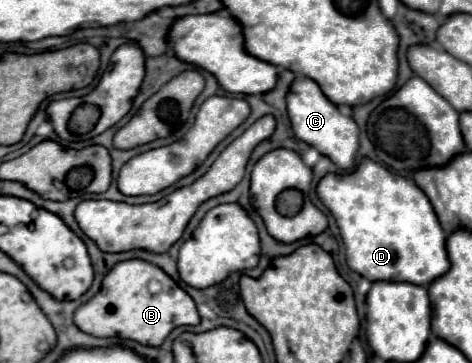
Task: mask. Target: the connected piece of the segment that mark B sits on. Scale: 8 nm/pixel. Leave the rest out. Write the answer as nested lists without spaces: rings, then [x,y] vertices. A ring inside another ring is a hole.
[[[125,260],[115,264],[115,268],[103,278],[101,290],[75,312],[75,326],[91,336],[111,338],[119,336],[123,340],[135,340],[145,346],[161,346],[169,332],[177,326],[197,326],[199,314],[193,298],[183,292],[161,268],[145,260]],[[157,280],[161,284],[159,294],[151,294],[147,284]]]

